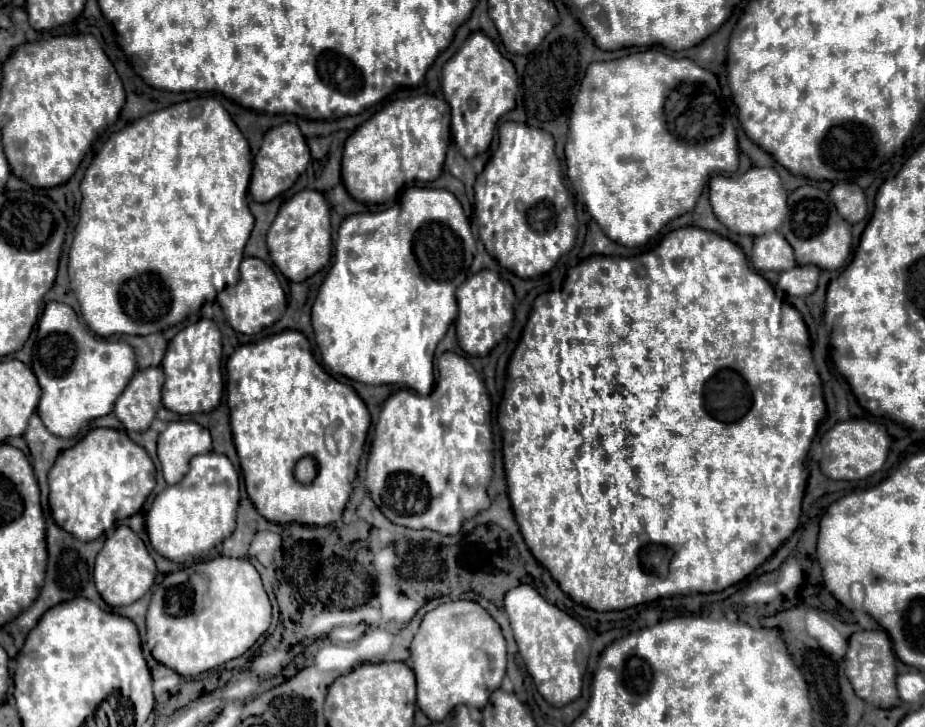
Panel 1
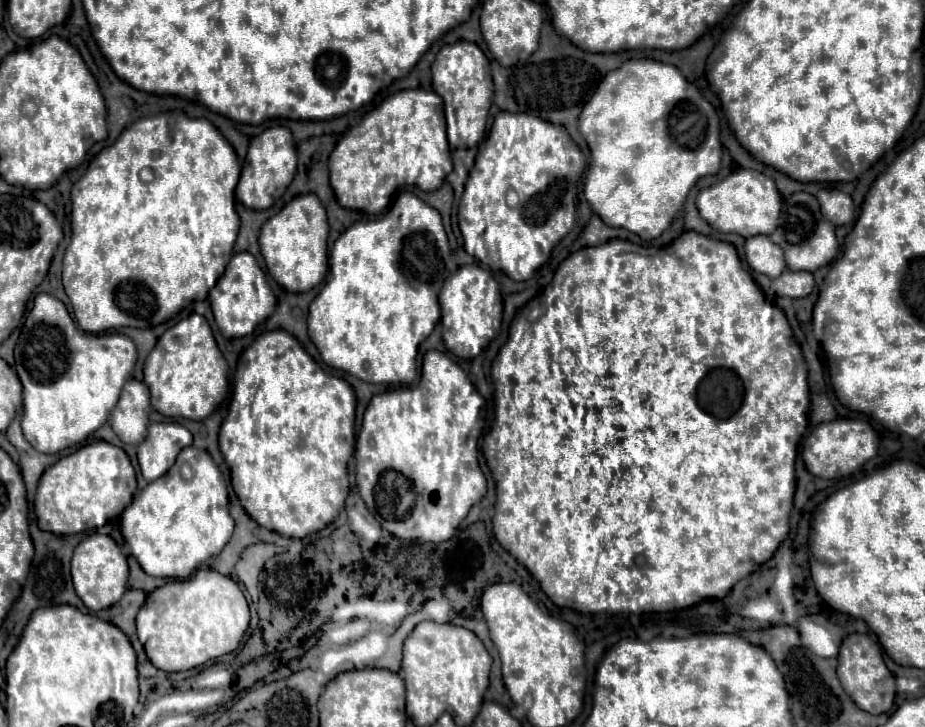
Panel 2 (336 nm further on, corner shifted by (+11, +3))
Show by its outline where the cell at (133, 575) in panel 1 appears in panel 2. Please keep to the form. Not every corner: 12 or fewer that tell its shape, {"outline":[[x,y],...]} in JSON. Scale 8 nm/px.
{"outline":[[115,539],[75,547],[71,579],[99,611],[127,591],[129,565]]}

